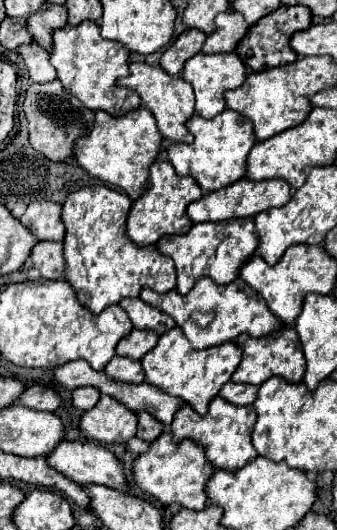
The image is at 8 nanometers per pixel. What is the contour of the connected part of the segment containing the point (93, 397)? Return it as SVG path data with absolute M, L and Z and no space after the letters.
M92 386L72 390L72 402L80 410L90 410L98 402L98 398L100 398L100 392L96 388L92 388Z

